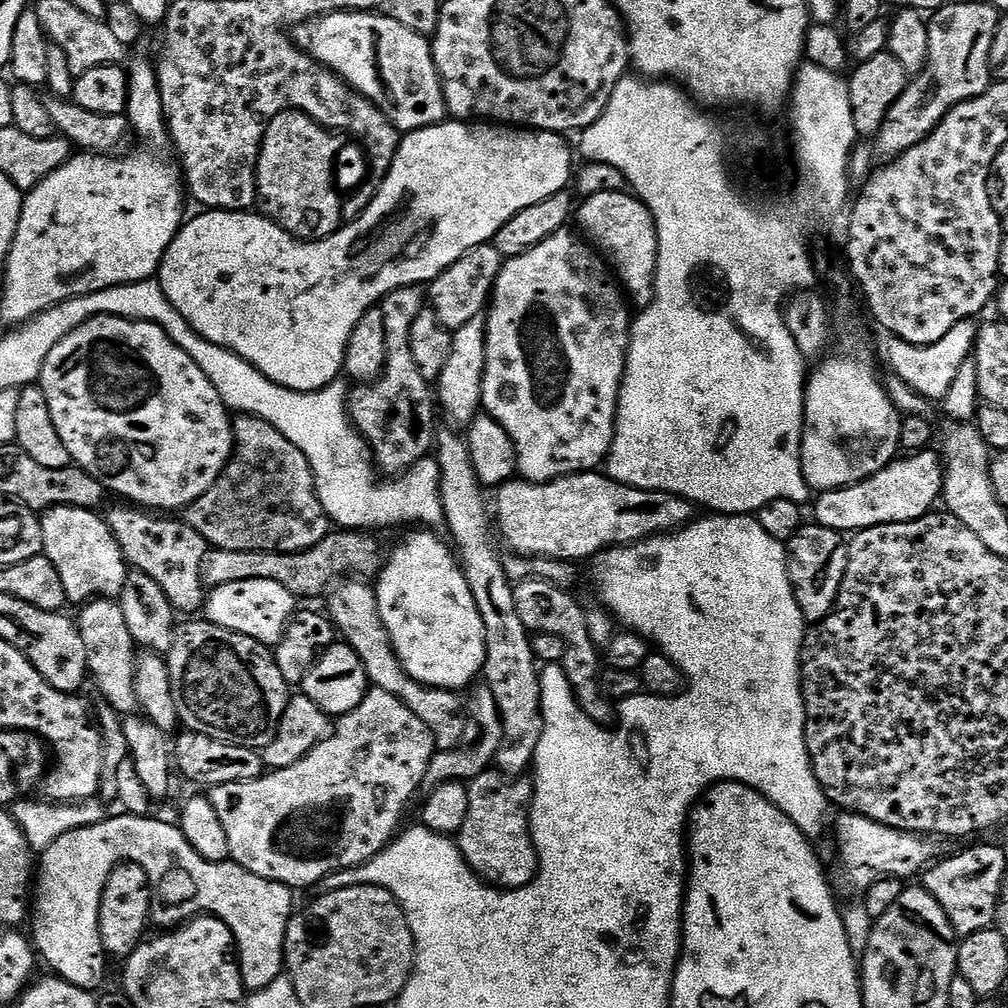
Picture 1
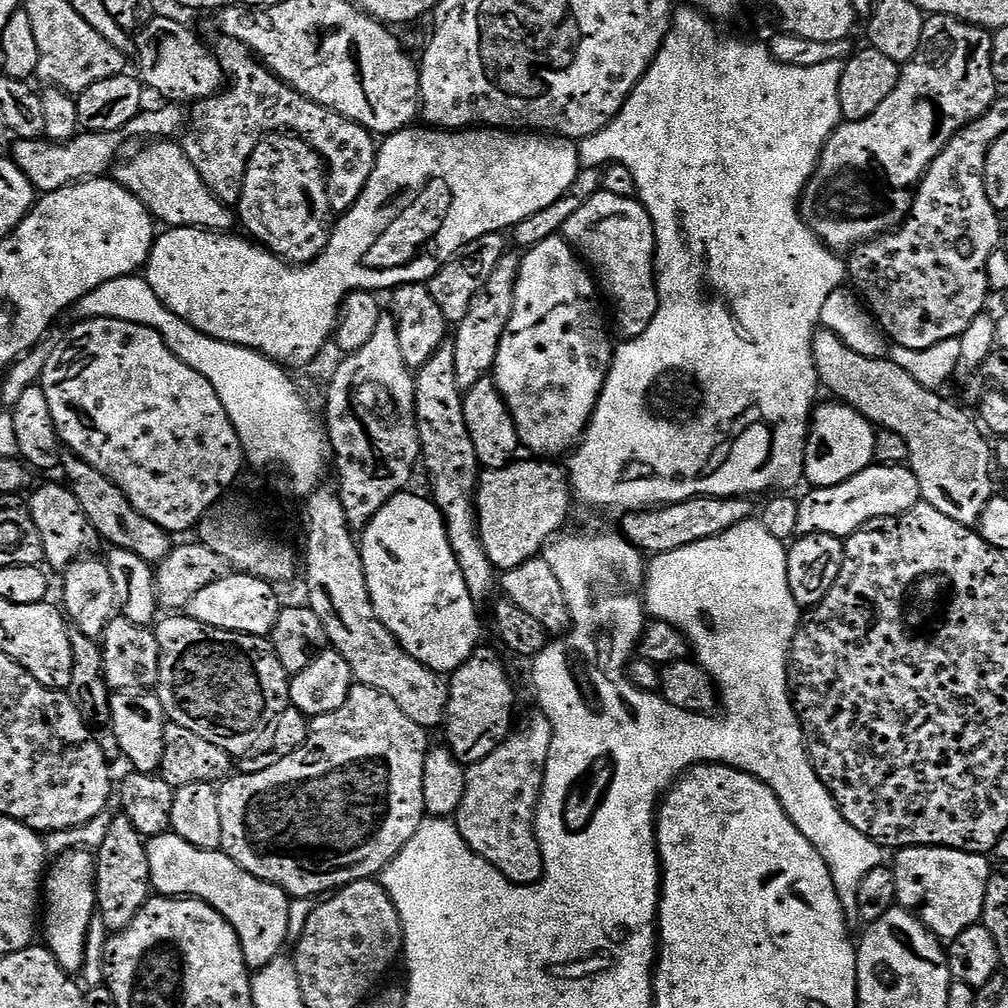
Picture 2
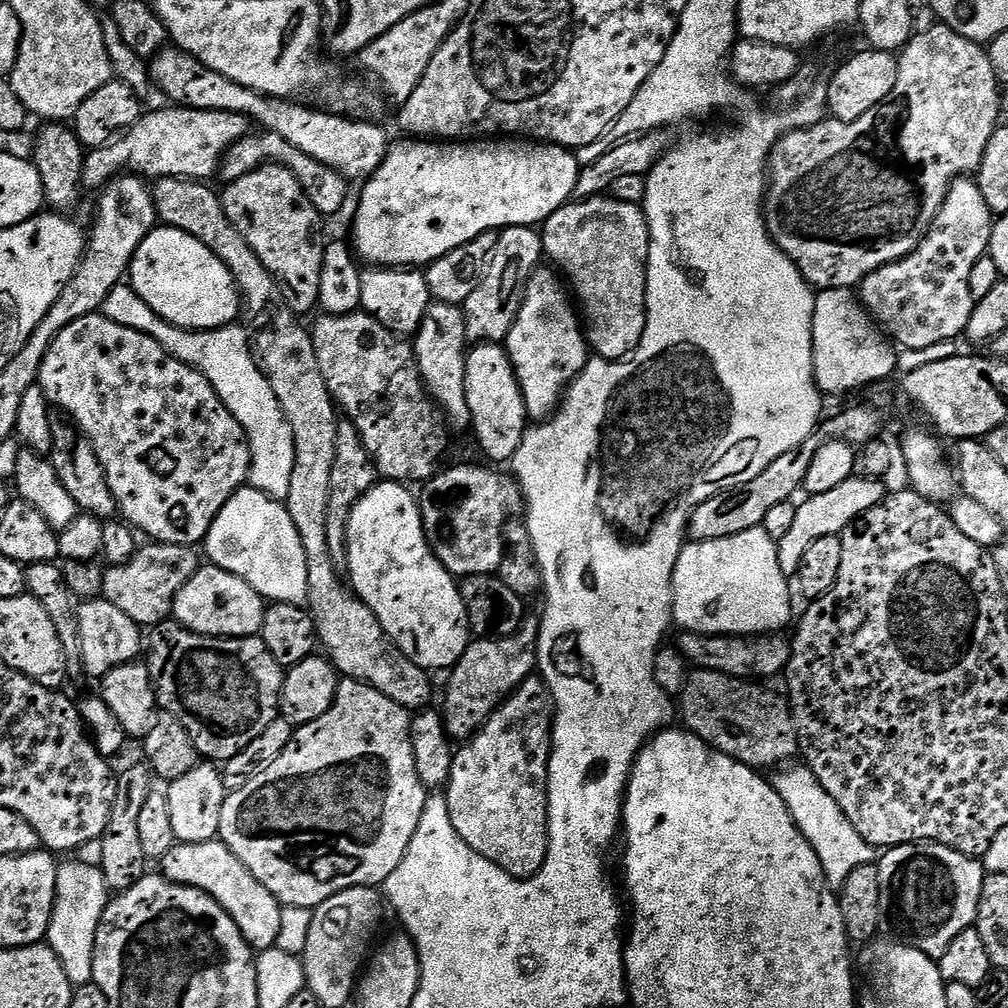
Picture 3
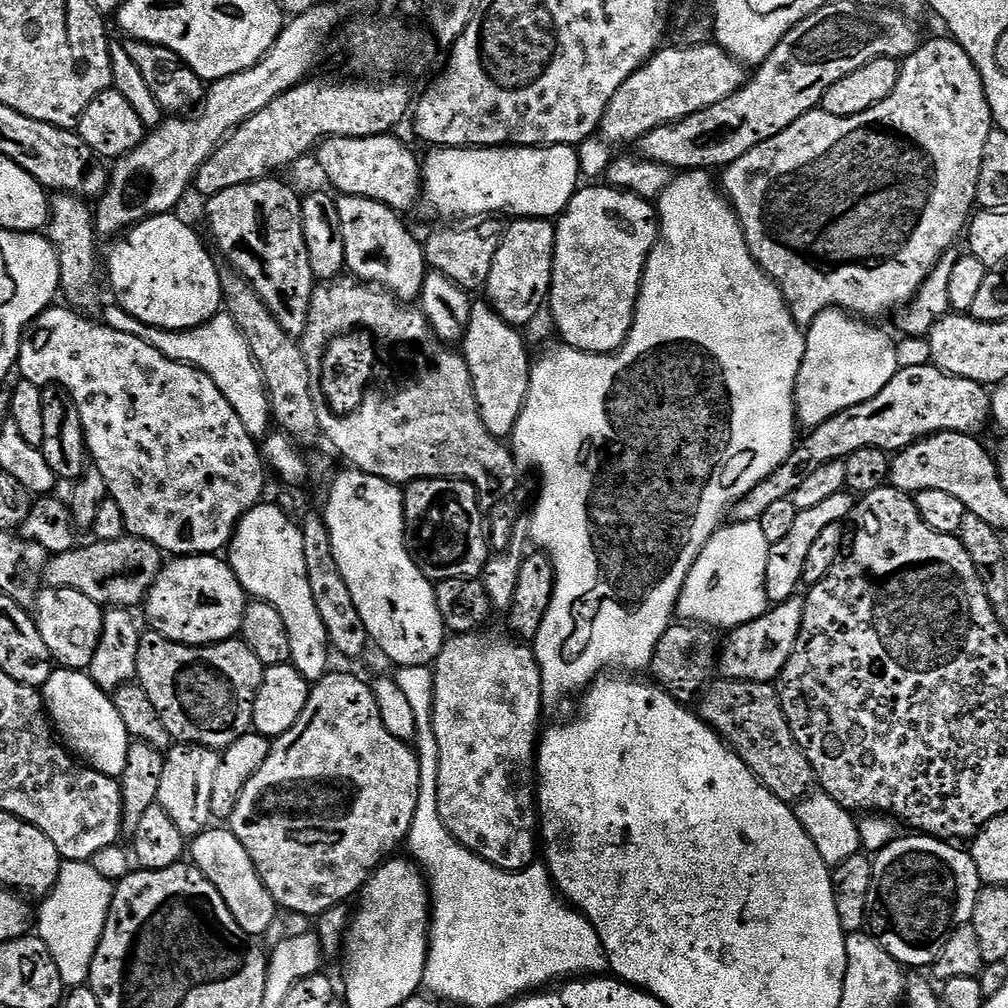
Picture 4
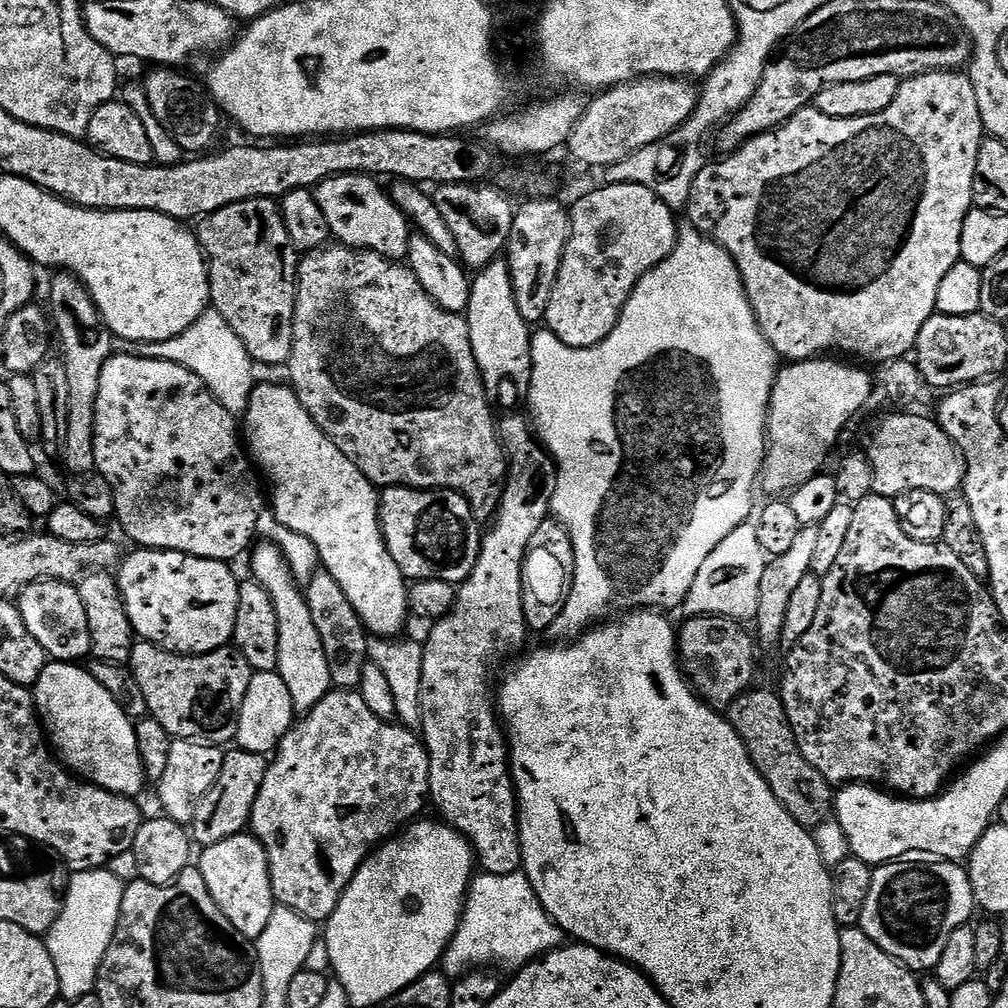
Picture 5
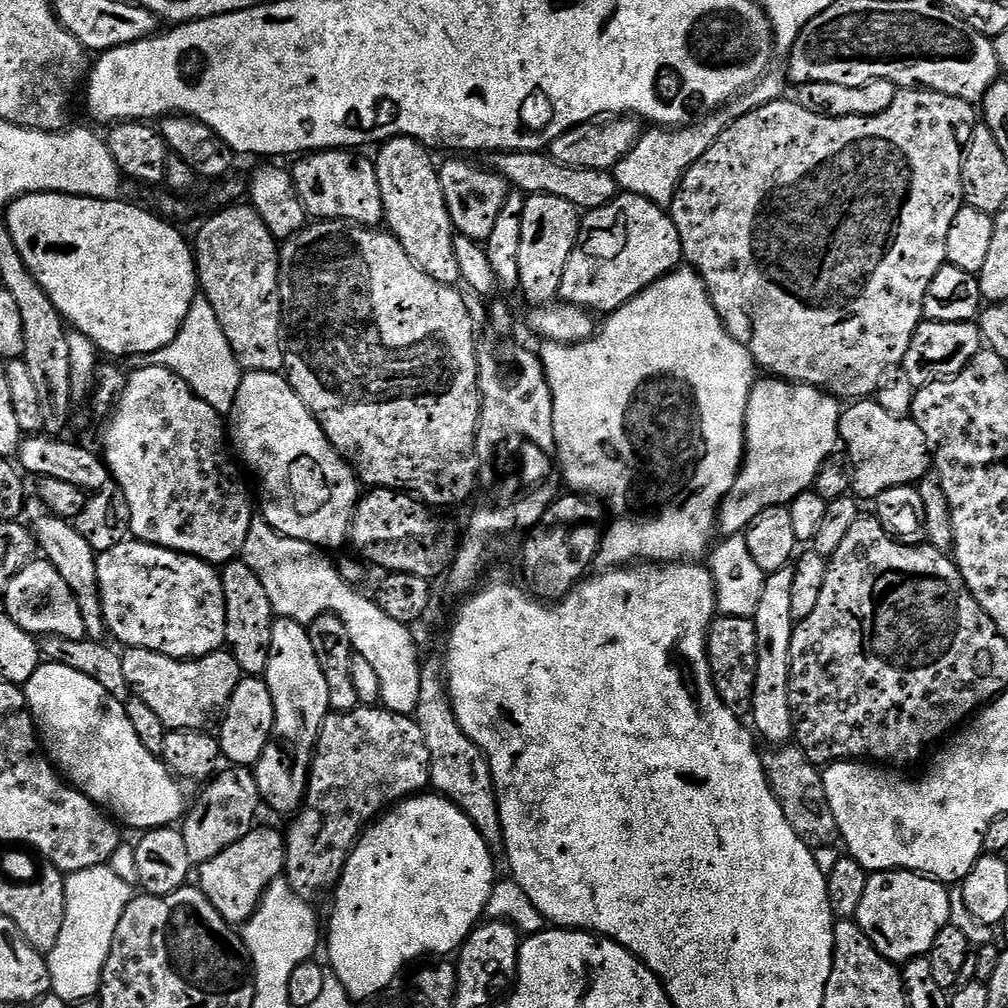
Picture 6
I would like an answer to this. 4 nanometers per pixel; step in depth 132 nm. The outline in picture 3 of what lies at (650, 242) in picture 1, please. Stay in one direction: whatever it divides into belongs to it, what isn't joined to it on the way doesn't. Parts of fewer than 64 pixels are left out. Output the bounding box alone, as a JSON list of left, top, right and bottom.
[542,198,648,360]

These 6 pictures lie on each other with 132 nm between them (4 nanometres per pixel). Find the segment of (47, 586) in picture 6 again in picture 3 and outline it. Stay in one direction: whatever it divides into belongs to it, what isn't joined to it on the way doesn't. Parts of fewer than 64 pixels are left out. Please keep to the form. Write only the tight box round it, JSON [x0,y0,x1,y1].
[74,598,146,678]

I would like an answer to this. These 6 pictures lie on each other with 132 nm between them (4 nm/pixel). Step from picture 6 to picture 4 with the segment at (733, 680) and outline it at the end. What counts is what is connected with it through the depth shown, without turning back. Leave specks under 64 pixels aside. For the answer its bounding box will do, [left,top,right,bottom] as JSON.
[651,622,718,705]

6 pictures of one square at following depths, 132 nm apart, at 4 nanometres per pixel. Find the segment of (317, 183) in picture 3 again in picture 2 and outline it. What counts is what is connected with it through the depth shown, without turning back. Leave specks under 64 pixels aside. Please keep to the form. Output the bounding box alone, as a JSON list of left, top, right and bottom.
[182,35,378,214]

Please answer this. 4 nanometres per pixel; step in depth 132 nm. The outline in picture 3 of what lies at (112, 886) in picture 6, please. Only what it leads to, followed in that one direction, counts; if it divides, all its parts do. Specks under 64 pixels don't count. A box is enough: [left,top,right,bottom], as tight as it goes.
[50,842,110,986]

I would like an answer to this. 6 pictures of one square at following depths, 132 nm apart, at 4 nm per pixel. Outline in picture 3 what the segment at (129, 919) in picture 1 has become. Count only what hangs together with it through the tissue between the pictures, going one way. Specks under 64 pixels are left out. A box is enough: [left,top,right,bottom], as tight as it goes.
[100,767,154,893]

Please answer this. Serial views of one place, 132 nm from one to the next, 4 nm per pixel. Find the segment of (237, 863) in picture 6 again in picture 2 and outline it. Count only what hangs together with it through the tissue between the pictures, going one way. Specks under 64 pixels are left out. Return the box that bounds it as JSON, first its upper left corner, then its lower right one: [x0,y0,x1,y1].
[147,830,289,969]

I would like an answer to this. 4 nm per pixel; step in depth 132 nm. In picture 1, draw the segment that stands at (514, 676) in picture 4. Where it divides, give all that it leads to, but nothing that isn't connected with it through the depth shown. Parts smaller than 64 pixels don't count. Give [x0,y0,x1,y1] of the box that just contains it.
[458,770,538,890]

